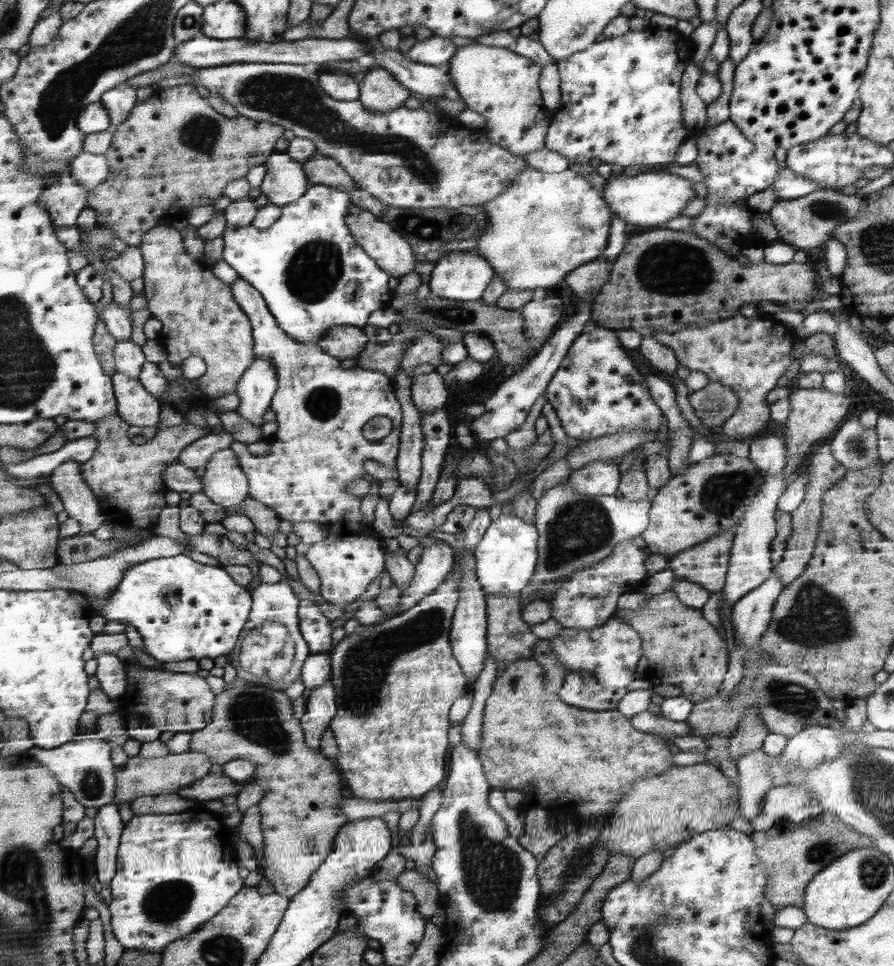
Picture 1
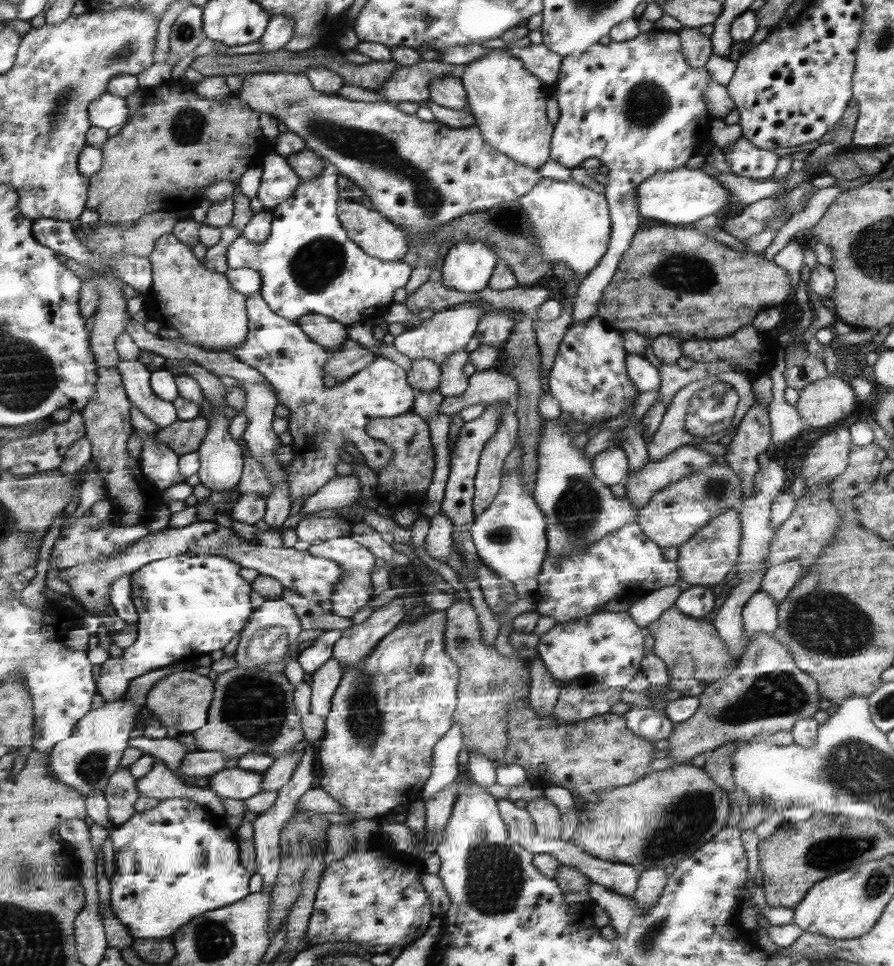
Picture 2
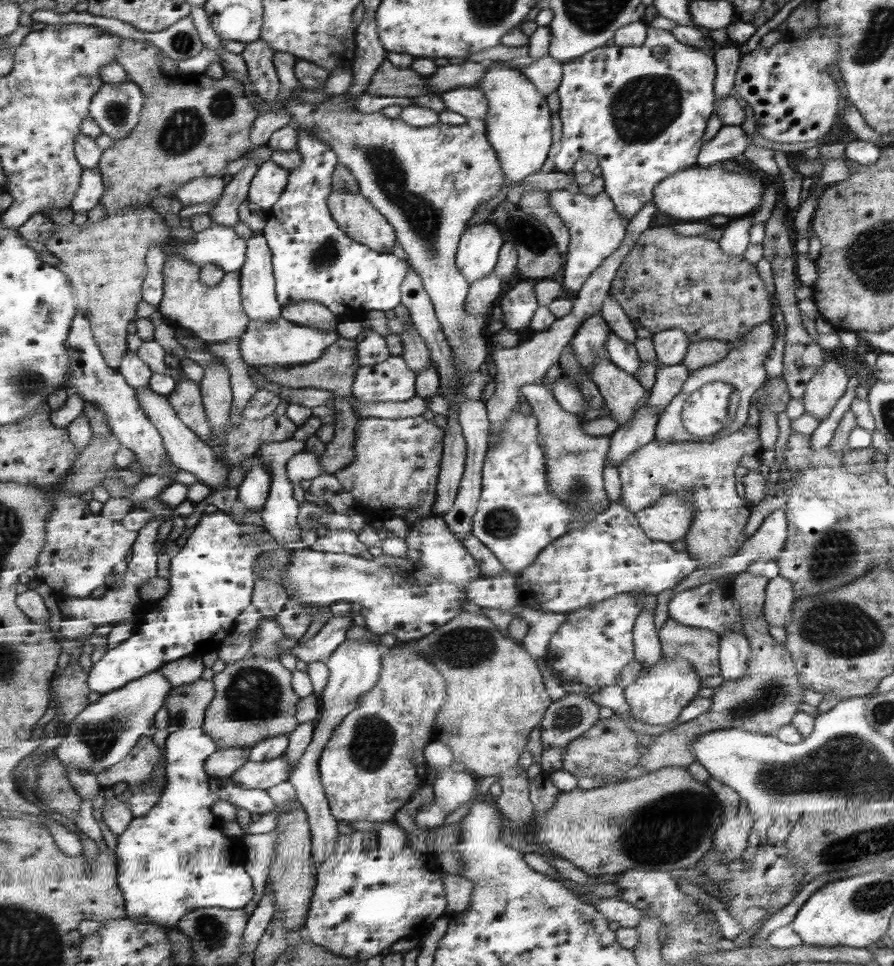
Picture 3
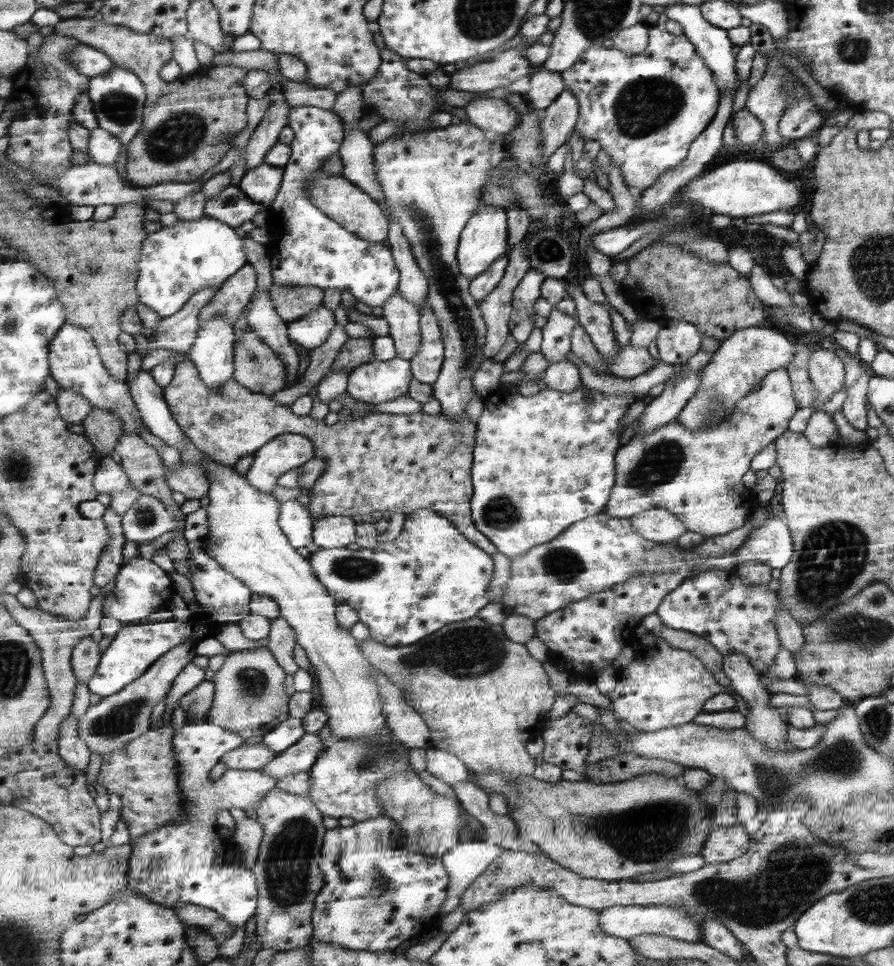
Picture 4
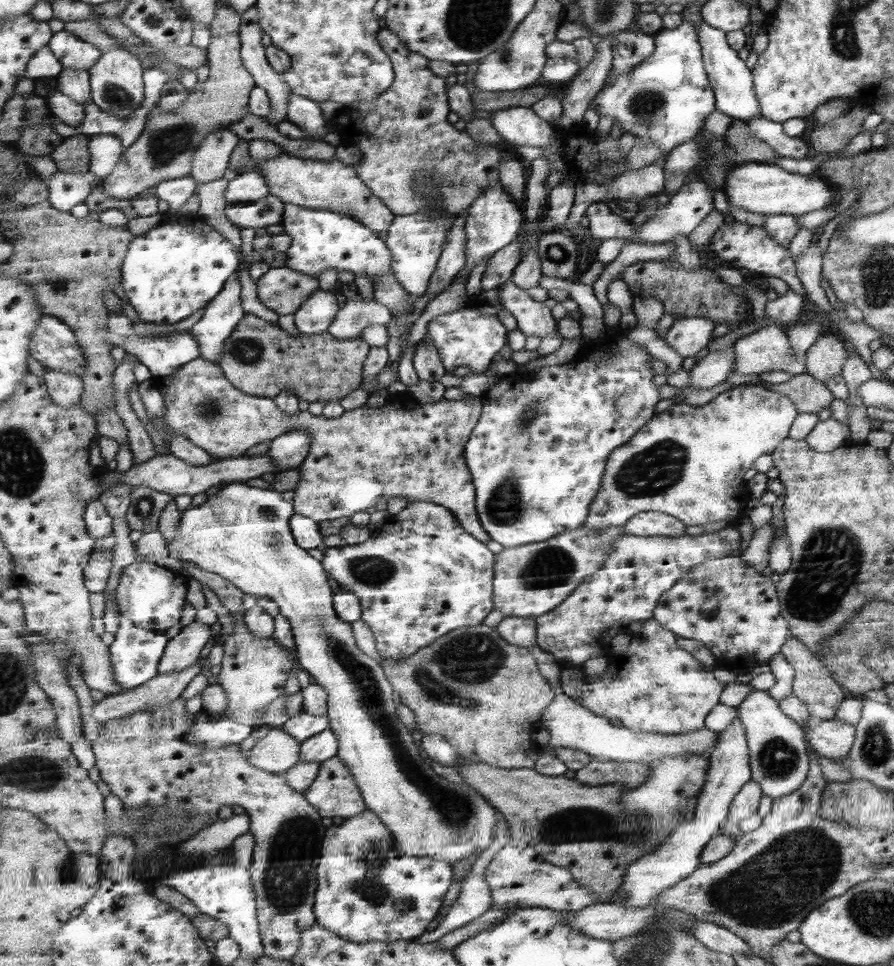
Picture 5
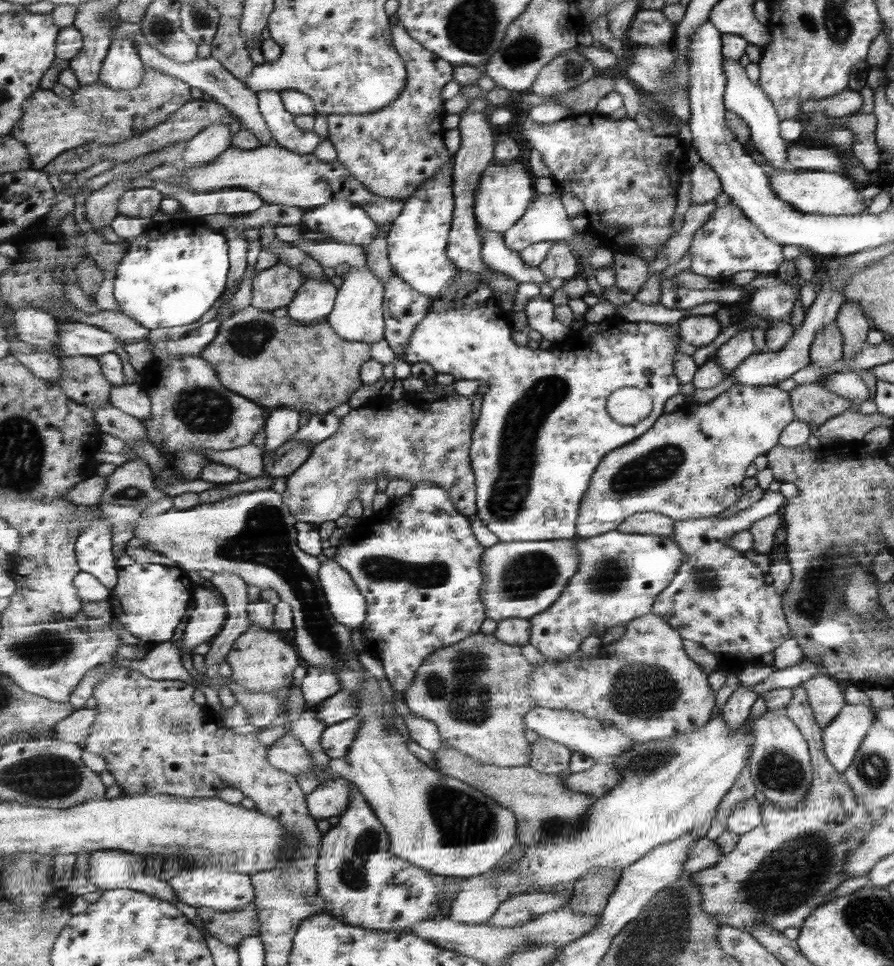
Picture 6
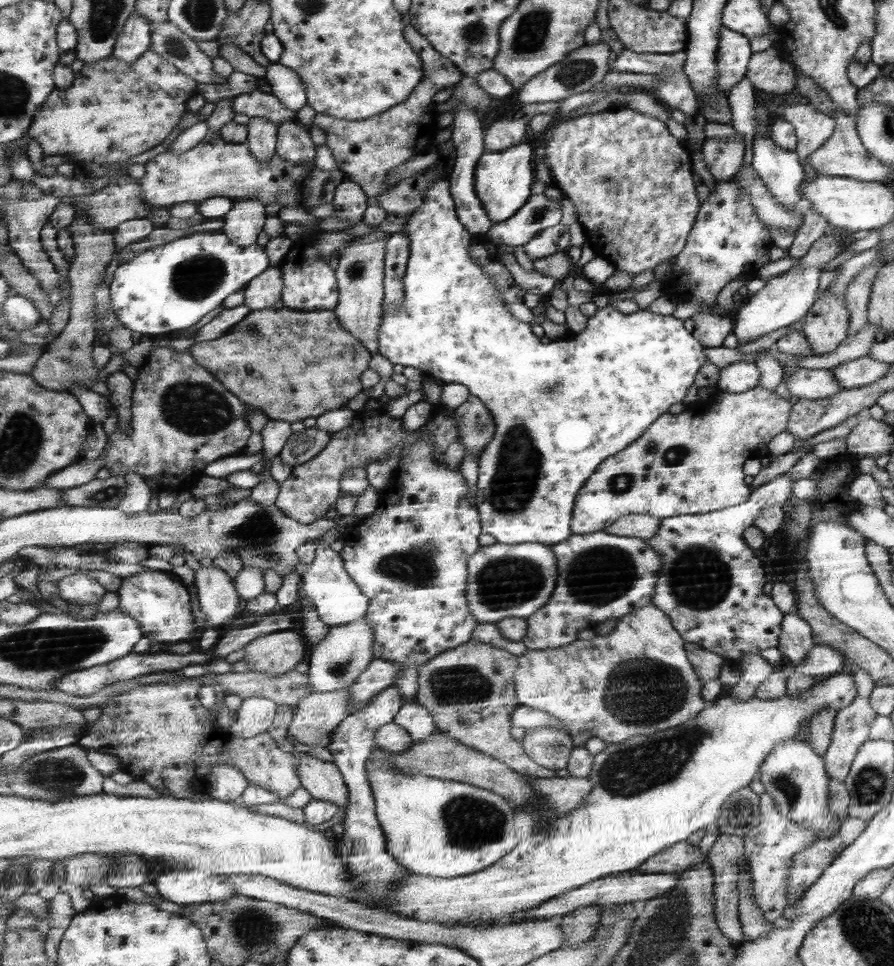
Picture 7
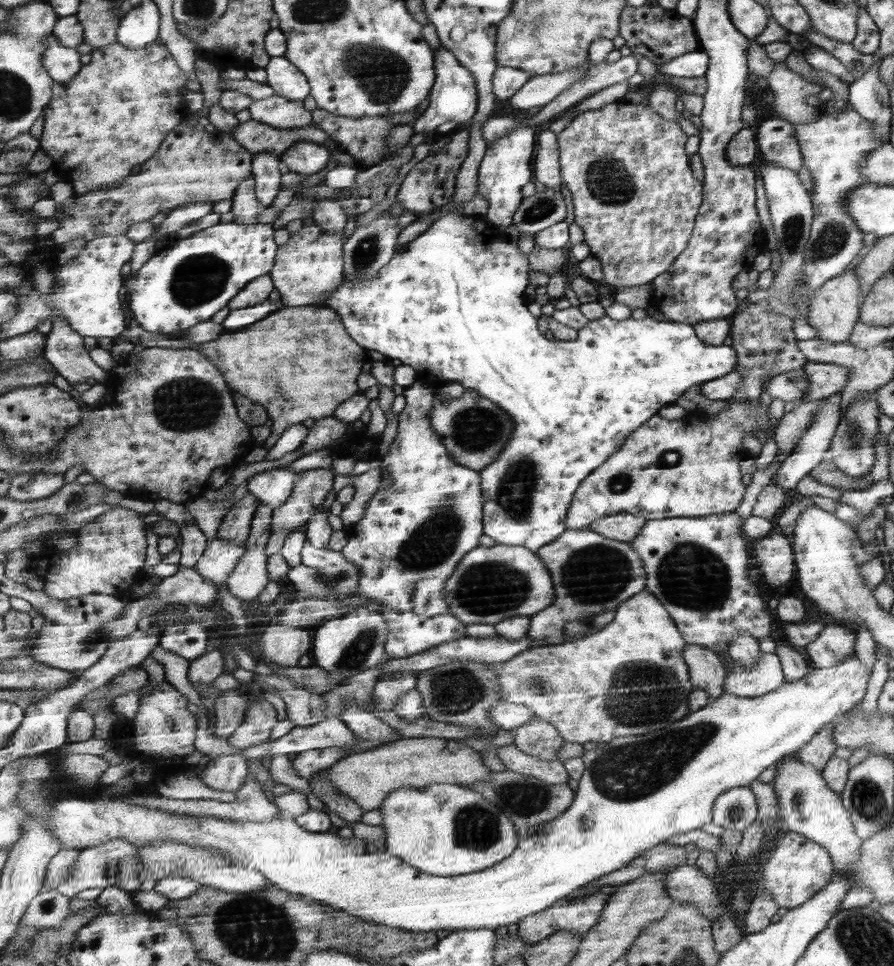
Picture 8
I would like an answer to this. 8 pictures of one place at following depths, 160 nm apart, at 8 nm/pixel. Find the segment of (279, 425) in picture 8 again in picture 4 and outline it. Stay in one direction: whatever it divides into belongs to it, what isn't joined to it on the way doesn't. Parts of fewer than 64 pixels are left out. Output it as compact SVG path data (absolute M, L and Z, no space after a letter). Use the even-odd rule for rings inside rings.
M247 327L236 347L234 379L250 391L272 395L288 388L288 368L283 359L255 329ZM356 337L349 339L341 349L332 371L346 370L349 373L357 366L371 362L374 356L374 341L371 338Z

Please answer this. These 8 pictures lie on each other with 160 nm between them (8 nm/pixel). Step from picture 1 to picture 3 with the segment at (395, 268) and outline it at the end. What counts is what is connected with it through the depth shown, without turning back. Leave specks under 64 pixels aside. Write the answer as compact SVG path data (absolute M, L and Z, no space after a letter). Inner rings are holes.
M335 191L329 197L329 210L333 214L333 218L343 232L356 242L362 243L364 246L381 254L392 254L397 246L398 236L395 228L387 221L383 214L376 210L371 202L363 194L349 193L346 191Z

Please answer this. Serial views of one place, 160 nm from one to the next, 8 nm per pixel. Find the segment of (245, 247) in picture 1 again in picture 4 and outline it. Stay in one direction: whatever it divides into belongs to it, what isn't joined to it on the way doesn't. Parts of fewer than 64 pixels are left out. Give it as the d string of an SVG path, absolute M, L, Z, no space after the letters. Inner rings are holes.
M297 106L291 109L290 127L295 131L295 140L290 144L292 155L285 166L284 182L273 205L269 208L270 227L274 234L271 245L273 260L273 280L279 286L316 286L324 291L330 288L348 290L355 299L375 308L384 308L385 303L398 292L400 287L400 270L395 263L392 248L383 243L369 243L357 235L343 229L335 220L326 216L313 201L309 200L307 183L314 174L324 172L326 162L342 149L345 138L343 119L333 110L316 106ZM206 217L199 221L182 221L171 228L148 234L139 261L138 291L140 302L152 308L162 319L178 314L186 302L207 285L219 287L245 265L239 234L225 222Z

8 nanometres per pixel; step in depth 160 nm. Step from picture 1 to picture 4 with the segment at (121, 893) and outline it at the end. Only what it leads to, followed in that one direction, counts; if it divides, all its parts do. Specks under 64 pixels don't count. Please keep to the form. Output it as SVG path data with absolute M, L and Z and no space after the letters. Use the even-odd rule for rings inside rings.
M208 721L187 722L175 734L174 751L180 770L180 791L189 809L184 823L173 823L148 832L132 846L128 870L128 886L155 904L175 909L178 904L190 902L215 910L226 918L236 930L256 914L259 885L255 873L245 874L239 868L235 874L227 870L225 857L229 857L230 843L217 836L215 824L221 810L239 808L244 812L257 809L257 805L276 788L278 781L260 770L225 772L211 782L211 770L220 758L245 744L245 739Z

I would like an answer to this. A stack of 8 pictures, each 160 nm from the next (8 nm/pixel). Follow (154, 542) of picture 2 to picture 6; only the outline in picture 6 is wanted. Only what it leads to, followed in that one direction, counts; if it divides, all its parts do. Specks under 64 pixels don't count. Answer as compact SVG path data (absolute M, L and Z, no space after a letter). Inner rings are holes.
M434 482L415 484L409 496L403 497L401 503L392 504L389 509L391 516L386 516L389 520L381 524L377 536L361 542L344 540L337 546L334 559L353 577L367 599L368 615L362 624L365 652L381 661L392 690L405 700L405 694L427 656L479 633L488 619L482 595L486 582L482 570L486 546L479 542L472 521L456 509L447 490Z

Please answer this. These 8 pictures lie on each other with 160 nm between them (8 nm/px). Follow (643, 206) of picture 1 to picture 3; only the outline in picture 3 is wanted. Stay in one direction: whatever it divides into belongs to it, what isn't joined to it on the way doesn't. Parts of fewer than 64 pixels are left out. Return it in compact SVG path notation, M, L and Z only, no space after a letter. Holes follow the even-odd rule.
M720 163L712 164L707 167L693 166L677 173L670 174L665 180L659 182L654 188L653 205L658 213L665 214L675 220L685 222L703 222L711 216L727 216L731 218L743 217L757 211L763 195L763 188L767 183L767 176L756 171L750 171L748 175L743 173L733 173L725 171Z

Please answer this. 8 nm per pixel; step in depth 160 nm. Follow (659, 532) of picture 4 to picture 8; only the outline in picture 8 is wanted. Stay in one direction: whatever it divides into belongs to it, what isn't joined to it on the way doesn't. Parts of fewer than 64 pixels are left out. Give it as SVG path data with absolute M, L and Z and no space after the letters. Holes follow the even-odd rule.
M620 512L598 518L588 528L604 537L629 543L640 533L646 521L644 518Z

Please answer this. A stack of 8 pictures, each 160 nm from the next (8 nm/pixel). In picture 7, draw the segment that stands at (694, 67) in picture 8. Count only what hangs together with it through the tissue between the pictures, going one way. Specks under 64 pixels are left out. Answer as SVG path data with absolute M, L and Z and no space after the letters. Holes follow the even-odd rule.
M623 48L611 61L609 70L630 72L631 74L655 74L669 69L682 71L684 53L665 55L653 53L636 53Z

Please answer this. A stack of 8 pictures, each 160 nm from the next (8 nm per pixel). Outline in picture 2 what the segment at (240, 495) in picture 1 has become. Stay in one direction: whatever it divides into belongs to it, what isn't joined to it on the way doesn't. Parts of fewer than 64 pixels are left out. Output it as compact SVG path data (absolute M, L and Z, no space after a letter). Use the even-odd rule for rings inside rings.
M211 405L211 414L212 417L209 420L210 432L208 432L208 437L198 450L200 452L199 458L201 458L201 469L198 476L201 483L213 492L228 492L228 490L233 490L241 482L245 458L241 448L239 448L239 442L230 435L230 418L224 415L220 406Z

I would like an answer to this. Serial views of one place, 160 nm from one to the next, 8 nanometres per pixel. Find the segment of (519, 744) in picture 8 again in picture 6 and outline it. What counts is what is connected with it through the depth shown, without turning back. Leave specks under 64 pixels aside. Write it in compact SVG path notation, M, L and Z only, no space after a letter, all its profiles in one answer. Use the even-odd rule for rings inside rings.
M537 738L535 743L531 744L531 757L529 766L541 773L556 775L558 772L568 769L570 754L569 749L553 743L547 739Z

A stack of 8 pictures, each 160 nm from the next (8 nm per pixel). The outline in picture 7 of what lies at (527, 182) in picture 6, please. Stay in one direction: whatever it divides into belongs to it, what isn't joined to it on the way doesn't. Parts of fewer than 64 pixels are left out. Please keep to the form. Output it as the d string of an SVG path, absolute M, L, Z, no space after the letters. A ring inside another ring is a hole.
M523 141L501 152L486 152L480 158L476 170L477 195L487 210L487 215L495 223L514 217L531 197L530 190L534 175L531 160L533 160L531 148Z

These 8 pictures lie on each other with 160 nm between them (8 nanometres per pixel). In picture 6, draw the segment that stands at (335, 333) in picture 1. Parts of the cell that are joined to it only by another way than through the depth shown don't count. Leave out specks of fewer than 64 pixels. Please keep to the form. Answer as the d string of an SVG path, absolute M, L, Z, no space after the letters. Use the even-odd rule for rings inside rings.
M277 264L253 278L251 304L271 313L277 308L287 309L305 281L305 276L299 269Z

